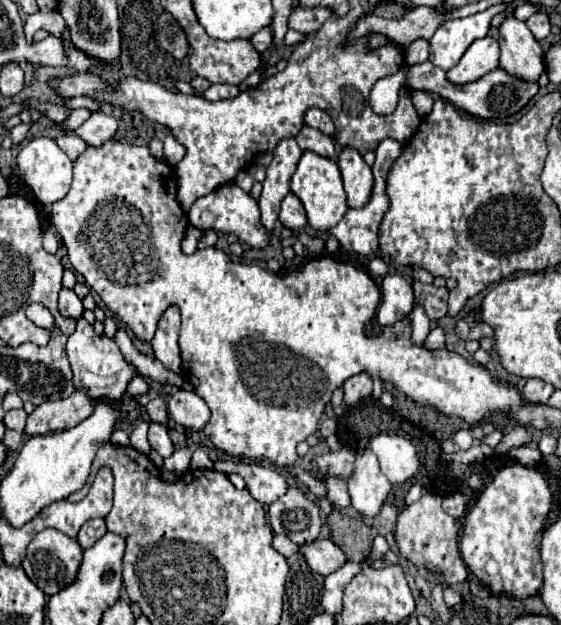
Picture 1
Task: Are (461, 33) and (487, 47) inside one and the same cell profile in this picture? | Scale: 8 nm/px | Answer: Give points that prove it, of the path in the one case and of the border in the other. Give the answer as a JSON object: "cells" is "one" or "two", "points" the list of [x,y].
{"cells":"two","points":[[446,72],[461,60],[461,57],[463,57],[473,41],[487,36]]}

